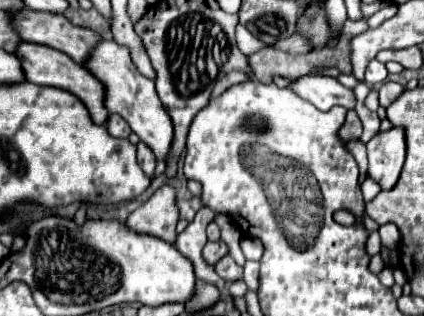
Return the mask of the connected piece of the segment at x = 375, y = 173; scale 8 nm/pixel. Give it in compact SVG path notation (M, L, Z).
M402 127L378 131L368 143L368 175L382 189L392 189L406 159L406 135Z

